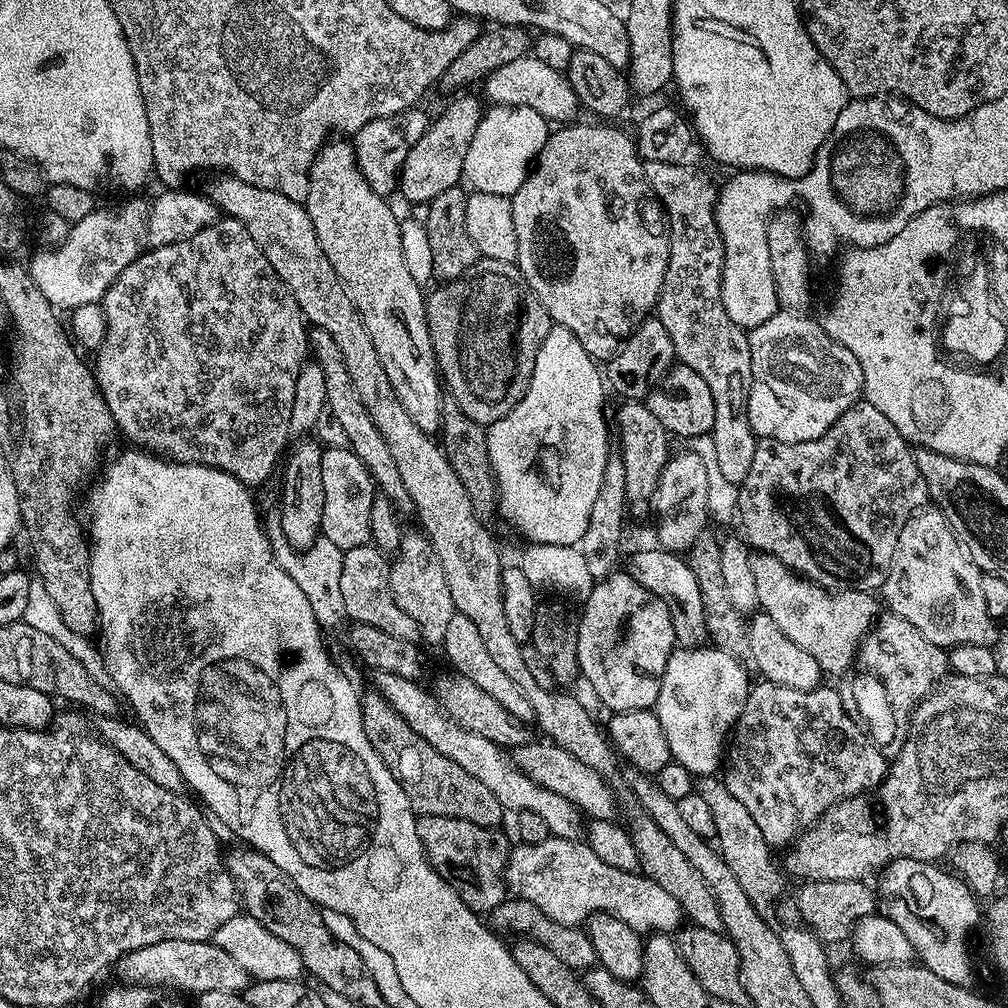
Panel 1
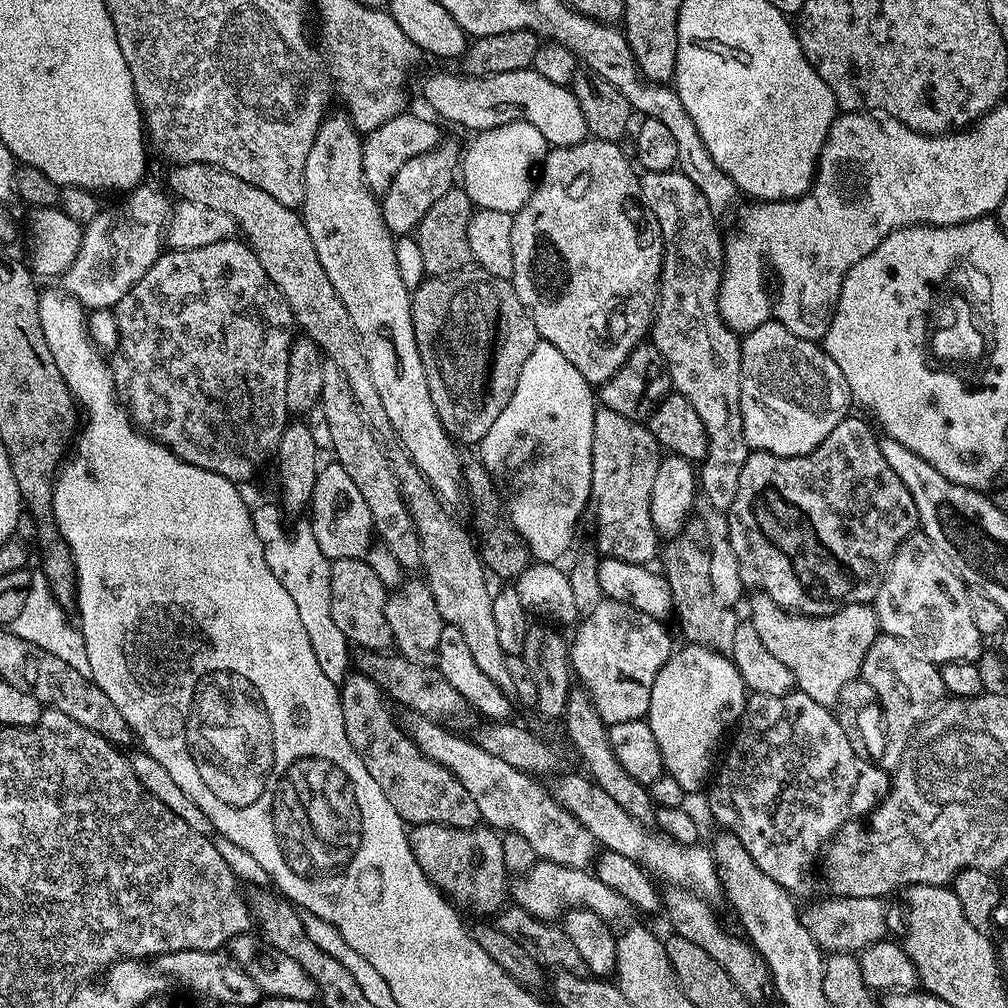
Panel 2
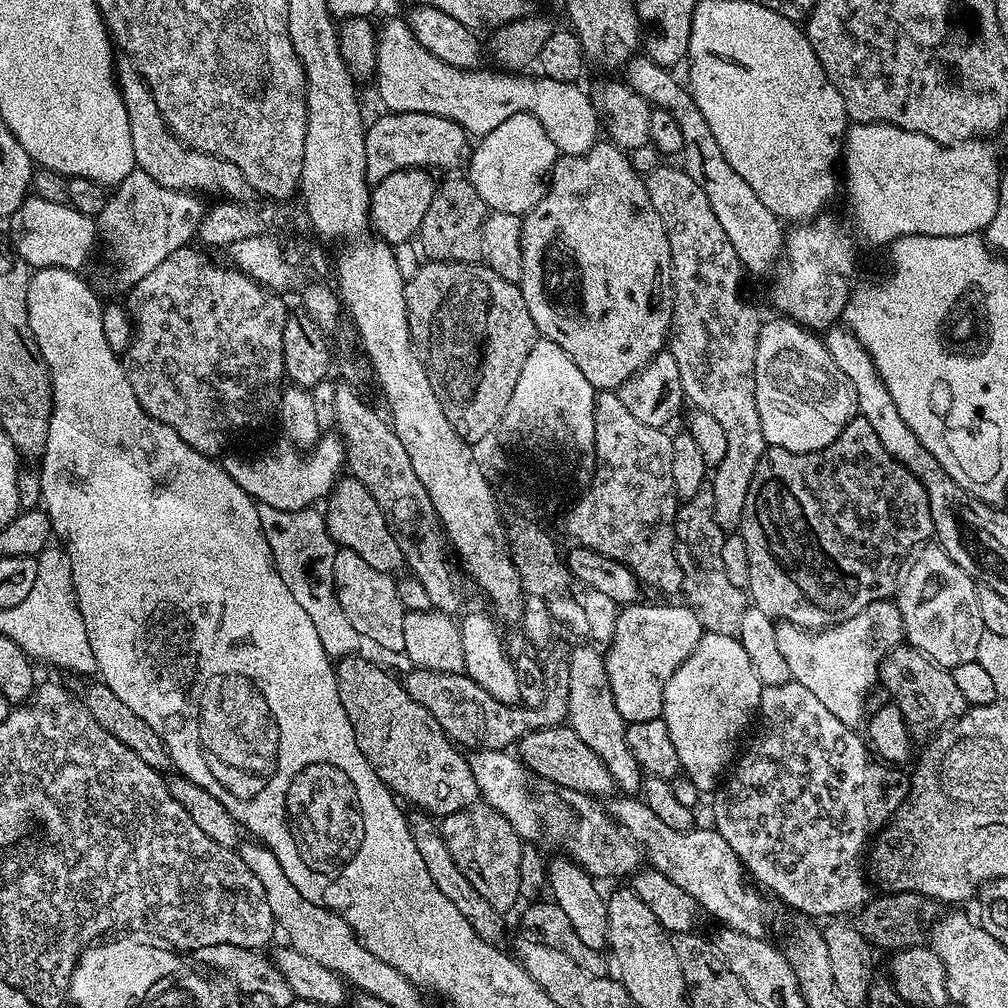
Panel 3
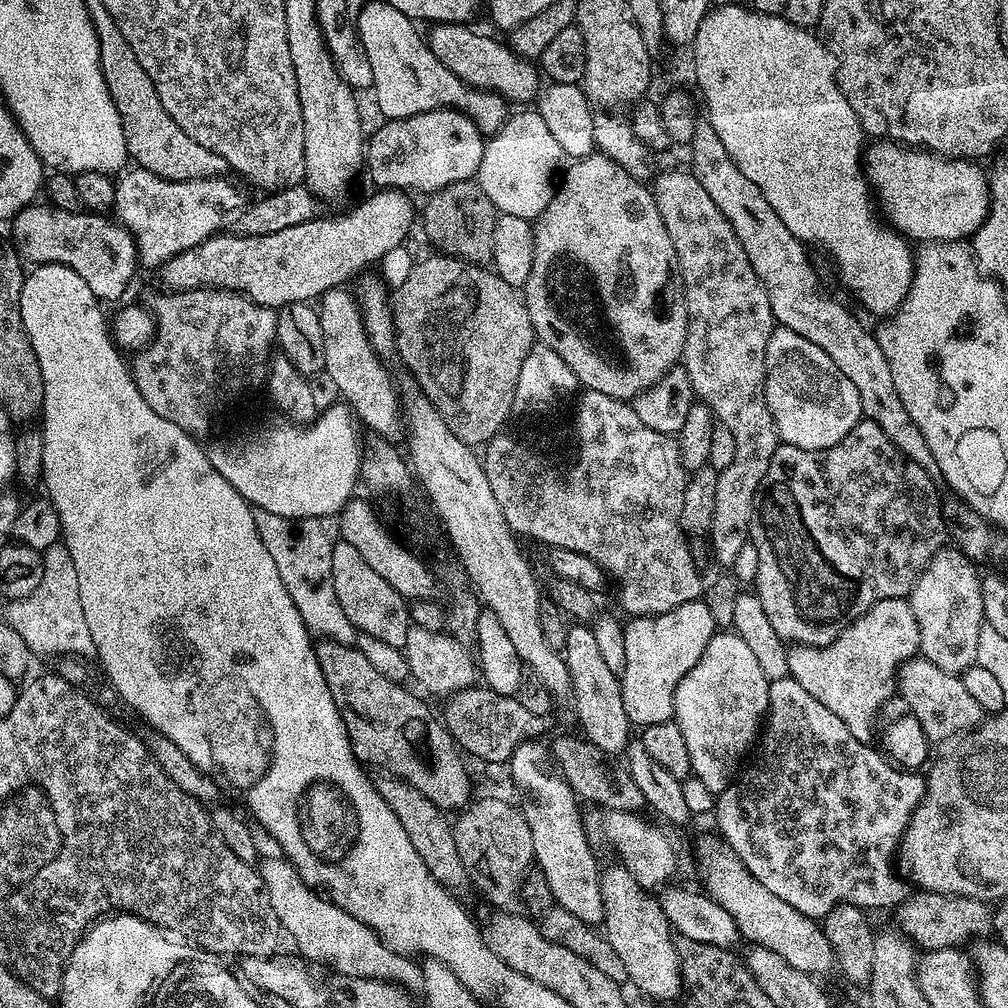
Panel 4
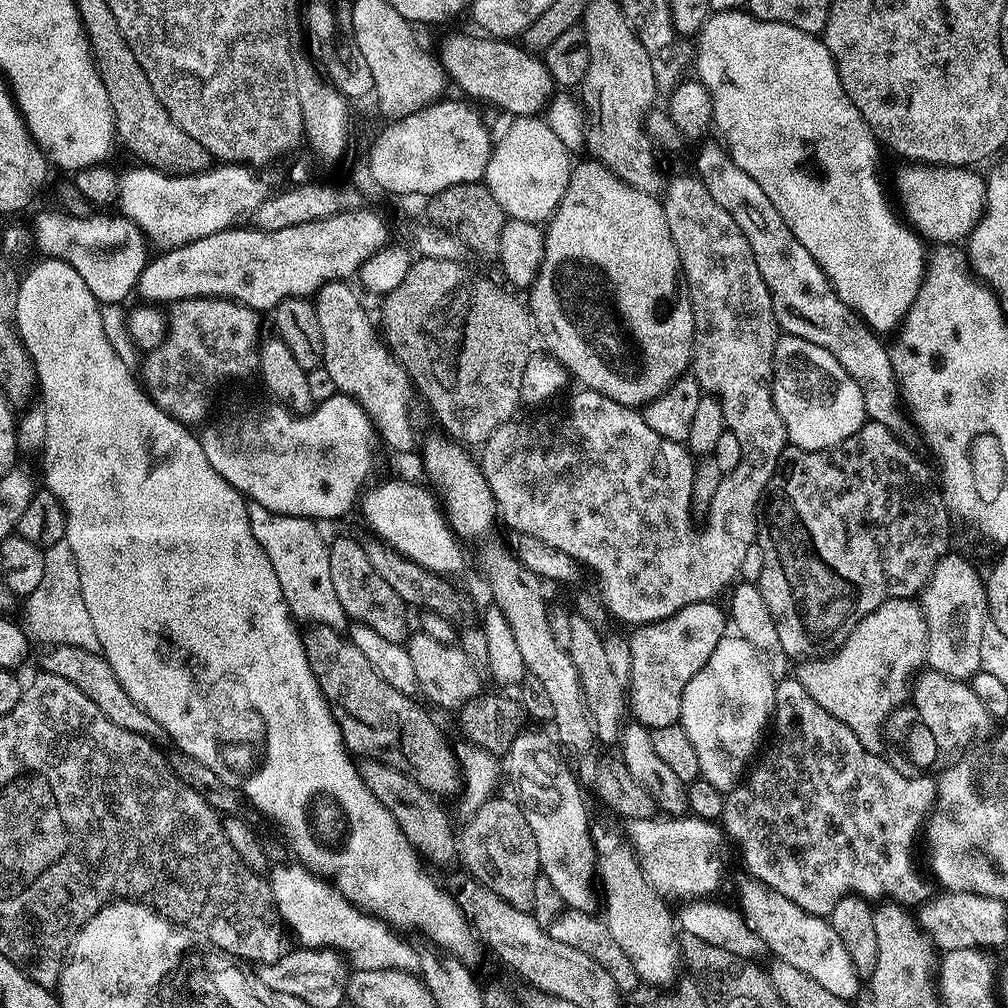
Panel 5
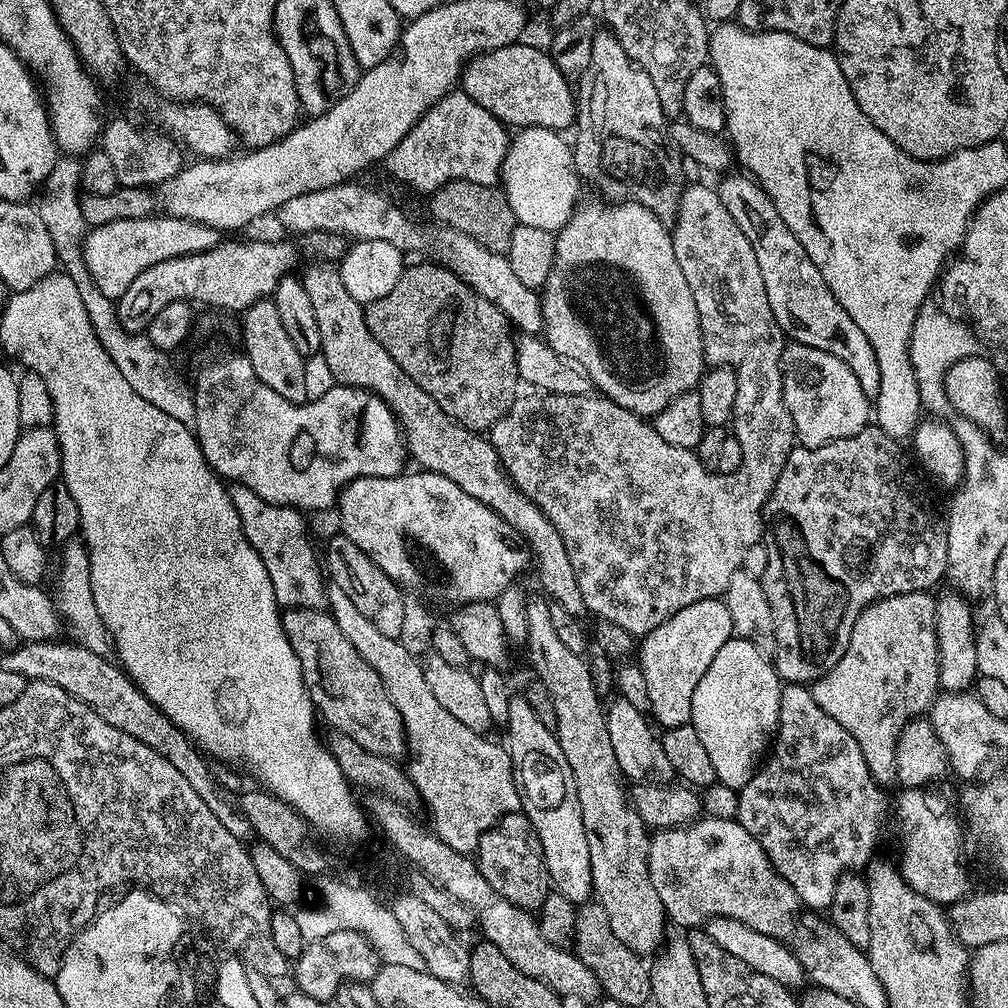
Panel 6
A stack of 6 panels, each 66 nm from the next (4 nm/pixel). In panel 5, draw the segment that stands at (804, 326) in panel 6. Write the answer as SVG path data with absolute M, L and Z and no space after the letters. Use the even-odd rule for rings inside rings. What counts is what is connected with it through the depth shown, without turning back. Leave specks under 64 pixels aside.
M719 143L716 144L706 145L697 154L694 172L706 186L706 190L710 190L710 198L714 198L714 202L718 202L718 206L722 206L722 210L726 210L726 214L730 214L730 218L738 222L738 230L746 234L746 242L750 242L754 262L758 262L758 274L762 274L762 282L766 282L766 290L770 290L777 329L790 336L806 338L806 342L814 342L814 346L822 346L822 350L830 350L830 354L834 354L834 358L842 362L846 374L850 374L850 378L858 382L864 399L865 417L895 429L896 423L900 420L900 414L895 406L896 398L898 402L898 382L895 371L892 369L892 353L889 347L886 344L884 346L880 341L883 339L873 332L855 312L852 312L846 306L846 302L839 300L836 291L832 289L832 283L828 281L826 274L822 274L818 262L810 258L810 250L806 250L806 246L802 246L802 242L798 242L798 238L790 234L790 226L782 222L782 214L774 210L774 202L766 198L762 186L758 186L758 182L754 182L754 178L750 178L750 174L746 174L742 166L732 161L727 148Z

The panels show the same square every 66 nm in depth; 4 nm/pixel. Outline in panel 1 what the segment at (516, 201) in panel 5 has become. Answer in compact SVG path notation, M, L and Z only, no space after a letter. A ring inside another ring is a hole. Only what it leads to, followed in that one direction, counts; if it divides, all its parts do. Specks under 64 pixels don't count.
M524 105L492 106L488 109L481 115L478 130L474 130L470 150L466 150L463 179L469 180L475 191L511 198L528 177L536 157L548 140L550 124L542 114Z

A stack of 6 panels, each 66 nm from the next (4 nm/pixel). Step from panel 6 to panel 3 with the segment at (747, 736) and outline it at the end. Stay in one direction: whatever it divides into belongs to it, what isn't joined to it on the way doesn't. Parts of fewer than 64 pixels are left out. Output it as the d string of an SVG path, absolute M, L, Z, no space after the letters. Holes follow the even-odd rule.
M707 631L703 633L701 640L694 646L688 660L666 682L662 718L670 730L670 738L674 742L674 746L678 750L683 773L690 778L690 782L694 782L694 786L702 794L714 791L716 783L718 783L718 788L722 777L729 771L738 752L736 739L743 734L744 727L748 723L748 727L753 723L754 717L757 715L760 707L761 687L750 655L740 645L737 637Z

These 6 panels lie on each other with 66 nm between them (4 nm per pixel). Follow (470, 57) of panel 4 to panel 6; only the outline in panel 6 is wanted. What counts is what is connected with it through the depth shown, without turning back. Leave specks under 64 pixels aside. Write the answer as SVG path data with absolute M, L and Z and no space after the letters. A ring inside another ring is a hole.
M517 42L472 57L464 65L462 91L482 110L498 117L501 124L513 129L571 129L576 118L576 96L569 77L554 66L551 55L532 44Z

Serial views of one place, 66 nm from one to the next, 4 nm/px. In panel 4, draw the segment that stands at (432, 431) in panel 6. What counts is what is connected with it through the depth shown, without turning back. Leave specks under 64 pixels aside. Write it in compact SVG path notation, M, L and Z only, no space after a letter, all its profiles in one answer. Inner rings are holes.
M344 286L331 288L318 300L322 338L326 342L324 371L330 374L330 378L334 378L340 391L340 400L352 409L357 421L365 429L369 428L369 433L381 436L384 440L403 441L406 429L402 423L397 381L392 381L384 365L387 363L373 350L364 329L364 315L360 313L357 297L353 293L351 296L348 290Z

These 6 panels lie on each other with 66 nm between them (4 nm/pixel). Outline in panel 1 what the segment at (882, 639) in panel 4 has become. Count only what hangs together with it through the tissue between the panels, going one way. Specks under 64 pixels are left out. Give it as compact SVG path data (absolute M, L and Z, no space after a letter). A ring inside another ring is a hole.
M756 554L751 559L759 607L774 618L780 630L812 654L821 671L828 676L840 676L852 663L855 665L861 645L878 616L877 597L871 592L835 592L821 588L773 556Z

